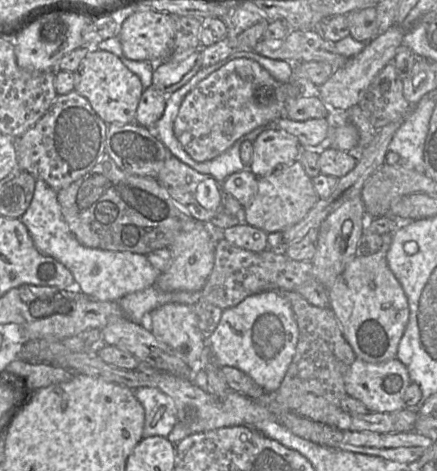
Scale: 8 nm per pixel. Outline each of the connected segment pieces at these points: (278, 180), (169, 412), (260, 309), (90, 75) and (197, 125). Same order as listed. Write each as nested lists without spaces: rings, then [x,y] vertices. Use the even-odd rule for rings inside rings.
[[[299,160],[280,167],[258,179],[258,190],[252,203],[244,207],[244,222],[266,233],[283,232],[300,222],[319,200],[312,179]]]
[[[139,387],[133,390],[144,408],[143,438],[164,436],[177,444],[191,434],[186,426],[177,421],[177,409],[170,396],[154,387]]]
[[[264,291],[245,298],[237,306],[223,310],[213,334],[206,338],[215,363],[235,367],[250,376],[266,392],[275,392],[295,355],[299,328],[290,302],[277,291]]]
[[[97,47],[89,49],[74,72],[74,91],[85,97],[106,124],[135,122],[136,111],[144,88],[140,78],[113,53]]]
[[[237,58],[231,60],[220,69],[211,73],[205,79],[200,81],[194,89],[192,89],[183,99],[177,117],[173,123],[173,131],[181,143],[184,150],[196,162],[206,162],[218,157],[220,154],[228,150],[240,137],[248,134],[260,126],[271,126],[281,117],[285,115],[285,106],[291,97],[299,97],[300,95],[293,95],[293,87],[290,84],[284,84],[277,81],[266,69],[264,69],[258,62],[248,58]]]

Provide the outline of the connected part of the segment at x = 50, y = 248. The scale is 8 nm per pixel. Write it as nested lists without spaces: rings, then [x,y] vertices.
[[[37,179],[31,204],[20,219],[27,227],[38,251],[62,263],[72,273],[81,292],[100,302],[117,302],[129,294],[152,287],[161,274],[150,264],[147,255],[81,245],[62,215],[57,192],[44,180]]]

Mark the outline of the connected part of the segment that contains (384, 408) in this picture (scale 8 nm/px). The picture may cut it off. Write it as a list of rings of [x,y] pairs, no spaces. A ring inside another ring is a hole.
[[[356,357],[344,378],[347,395],[361,401],[369,412],[379,413],[404,409],[404,394],[411,383],[406,366],[396,358],[371,363]]]

